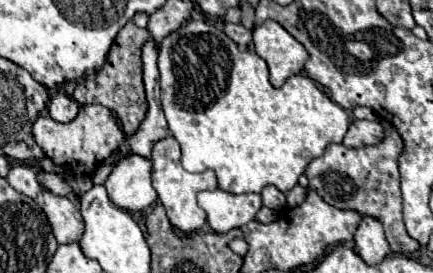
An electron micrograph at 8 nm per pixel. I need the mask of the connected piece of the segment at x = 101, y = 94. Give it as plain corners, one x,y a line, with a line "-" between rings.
127,22
117,34
109,50
105,66
93,76
89,76
89,80
81,80
73,92
73,100
79,106
101,104
113,110
119,116
123,124
123,132
127,136
137,132
147,112
147,100
145,100
145,90
143,90
143,80
141,80
141,48
147,40
149,40
149,32
145,28
137,28
133,22

